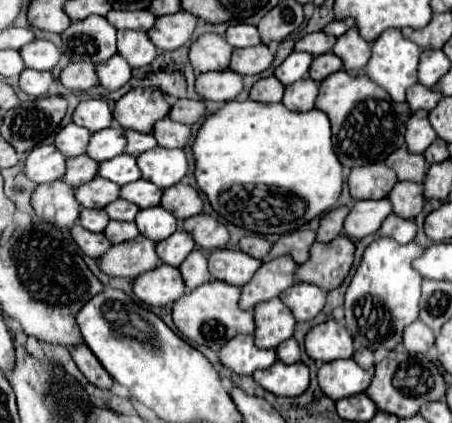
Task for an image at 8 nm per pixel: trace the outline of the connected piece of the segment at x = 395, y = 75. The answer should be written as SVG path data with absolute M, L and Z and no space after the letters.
M386 29L374 43L372 43L372 57L366 63L364 71L374 83L378 83L382 89L388 91L388 95L394 101L404 101L406 99L406 89L412 87L416 79L416 67L418 67L418 57L420 57L420 47L412 43L410 39L404 39L400 29Z

